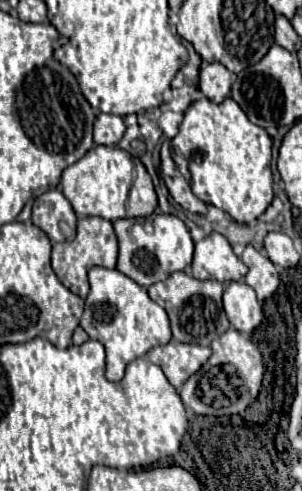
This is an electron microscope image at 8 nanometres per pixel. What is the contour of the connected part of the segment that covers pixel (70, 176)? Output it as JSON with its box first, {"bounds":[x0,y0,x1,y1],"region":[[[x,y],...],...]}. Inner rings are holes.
{"bounds":[62,146,136,222],"region":[[[94,146],[82,160],[74,162],[62,172],[62,194],[72,204],[76,216],[100,216],[110,222],[128,218],[126,206],[130,200],[130,188],[136,180],[134,158],[118,146]]]}

